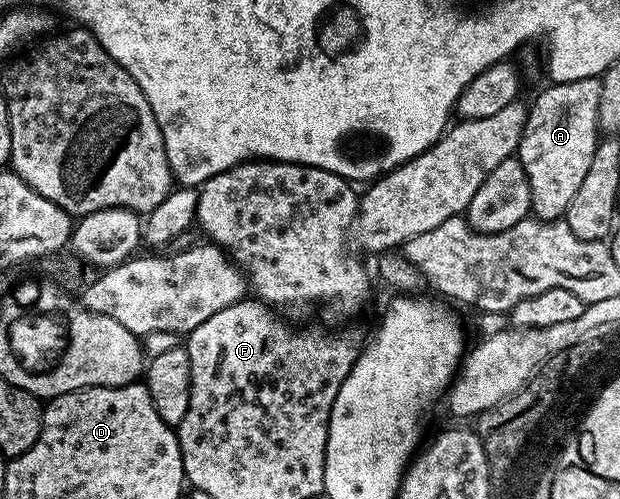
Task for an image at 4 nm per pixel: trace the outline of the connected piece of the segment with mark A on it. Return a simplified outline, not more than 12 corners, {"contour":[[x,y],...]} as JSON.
{"contour":[[600,78],[548,84],[518,157],[531,213],[563,219],[602,140]]}

